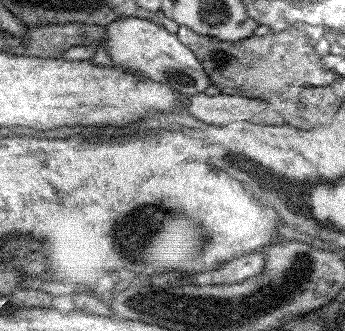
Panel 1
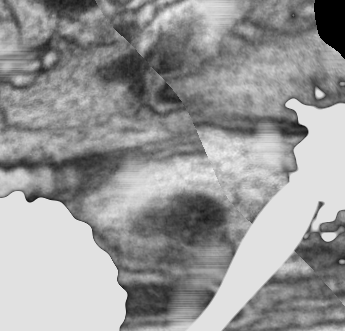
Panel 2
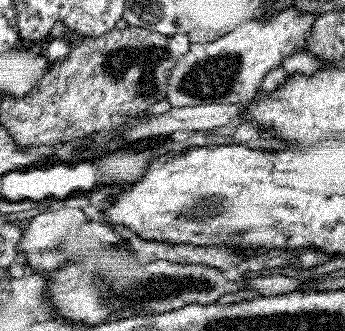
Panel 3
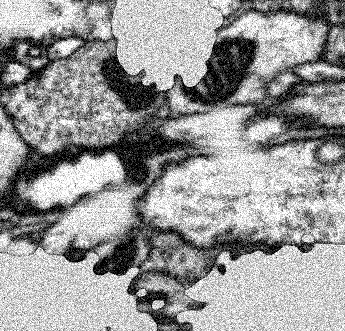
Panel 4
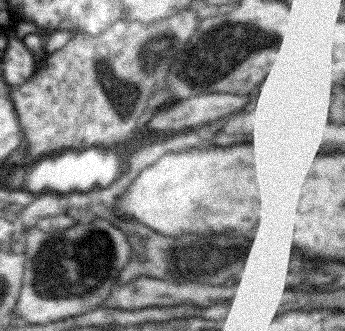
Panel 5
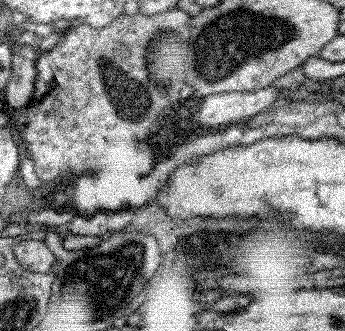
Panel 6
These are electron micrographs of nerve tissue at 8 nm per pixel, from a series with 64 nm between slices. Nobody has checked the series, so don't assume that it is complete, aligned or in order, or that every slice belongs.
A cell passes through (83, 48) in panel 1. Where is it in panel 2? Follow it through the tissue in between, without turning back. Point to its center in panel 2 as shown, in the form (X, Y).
(249, 31)

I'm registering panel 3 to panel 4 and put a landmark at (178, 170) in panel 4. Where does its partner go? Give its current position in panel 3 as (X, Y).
(176, 166)

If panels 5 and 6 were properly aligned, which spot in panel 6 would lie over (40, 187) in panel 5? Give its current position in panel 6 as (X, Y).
(64, 208)

